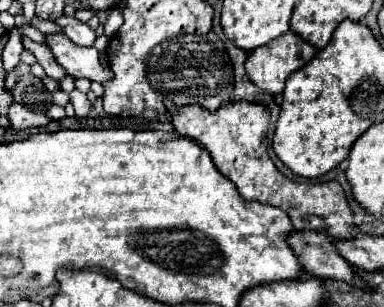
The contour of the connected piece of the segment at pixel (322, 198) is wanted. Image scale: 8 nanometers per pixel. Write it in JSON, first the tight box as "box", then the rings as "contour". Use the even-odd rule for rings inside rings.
{"box":[168,100,356,238],"contour":[[[244,100],[228,102],[222,104],[216,114],[210,114],[208,110],[196,104],[184,108],[176,108],[170,104],[168,108],[172,112],[172,124],[176,132],[204,146],[210,152],[216,168],[236,184],[244,200],[260,200],[262,204],[282,208],[290,216],[296,230],[300,228],[304,230],[306,216],[320,216],[326,220],[328,226],[326,230],[334,238],[352,236],[352,232],[356,230],[352,224],[354,212],[346,200],[342,186],[336,180],[324,184],[314,184],[314,182],[300,184],[286,178],[282,172],[278,172],[278,168],[270,160],[268,144],[262,142],[270,122],[270,110],[264,104],[252,104]]]}

